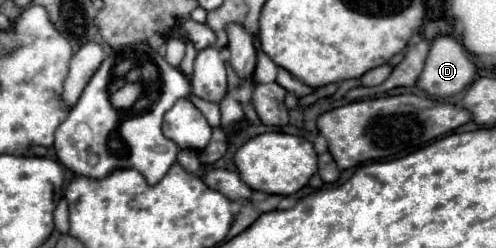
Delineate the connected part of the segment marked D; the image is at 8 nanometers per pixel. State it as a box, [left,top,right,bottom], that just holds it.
[418,36,476,96]

